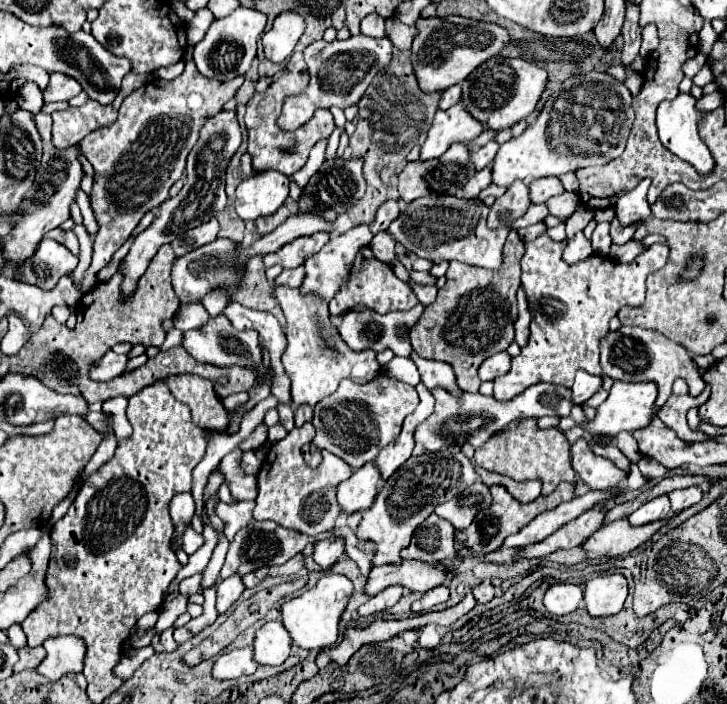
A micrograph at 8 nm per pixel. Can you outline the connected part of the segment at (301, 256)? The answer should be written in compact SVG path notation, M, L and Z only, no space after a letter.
M317 232L311 236L301 236L301 238L285 244L285 246L281 246L281 250L263 256L263 266L265 268L271 268L275 264L279 264L283 268L301 266L309 256L317 254L325 246L325 242L329 242L329 238L331 238L329 232Z

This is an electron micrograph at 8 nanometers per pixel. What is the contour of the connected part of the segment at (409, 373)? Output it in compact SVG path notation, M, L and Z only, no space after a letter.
M395 356L387 366L381 368L387 376L395 378L395 380L403 380L411 386L417 386L419 384L419 374L417 374L417 366L411 358L399 358Z

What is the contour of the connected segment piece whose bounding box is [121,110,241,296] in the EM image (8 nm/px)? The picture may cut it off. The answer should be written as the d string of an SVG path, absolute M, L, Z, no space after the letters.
M219 112L213 116L203 128L201 128L201 138L193 146L189 158L187 158L187 170L185 170L185 186L175 198L167 198L153 220L149 228L145 228L133 242L129 254L125 256L125 270L123 270L123 292L129 296L135 290L135 284L139 276L147 270L151 258L157 254L161 244L173 242L177 234L183 234L185 230L191 230L203 222L209 222L217 212L221 212L227 206L227 194L225 194L225 170L237 148L241 146L241 130L237 124L237 114L235 112Z

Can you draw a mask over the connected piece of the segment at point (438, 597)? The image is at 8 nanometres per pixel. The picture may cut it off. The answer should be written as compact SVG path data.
M437 586L437 588L425 592L423 598L419 598L419 600L411 606L411 610L413 610L413 612L427 612L427 610L431 610L431 608L437 606L437 604L447 602L447 598L449 598L449 588L447 588L447 586Z

